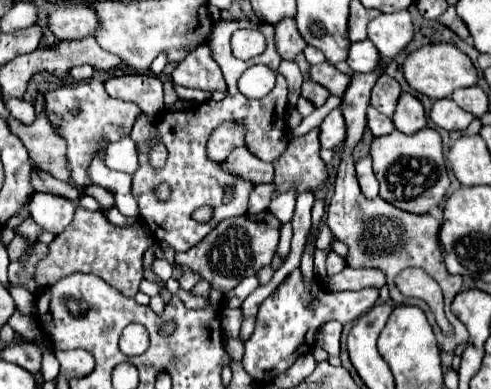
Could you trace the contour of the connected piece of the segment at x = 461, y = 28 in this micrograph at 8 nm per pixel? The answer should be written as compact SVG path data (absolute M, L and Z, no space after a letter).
M448 6L448 10L438 18L438 22L440 22L440 24L444 24L446 28L450 28L452 32L456 32L462 40L464 40L464 38L468 38L468 28L466 28L466 24L458 18L458 14L456 14L454 6Z

